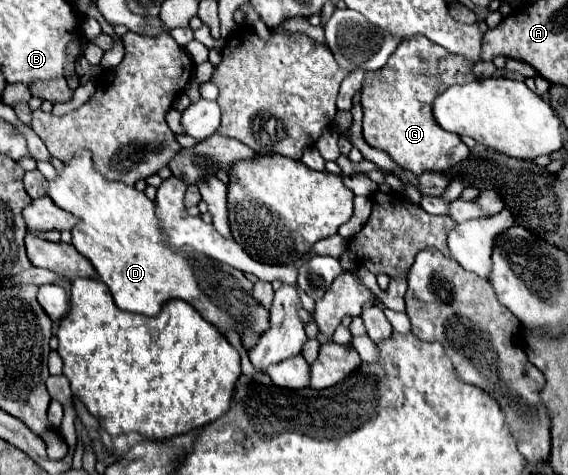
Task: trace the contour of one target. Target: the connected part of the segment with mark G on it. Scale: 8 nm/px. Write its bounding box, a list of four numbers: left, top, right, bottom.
[361,37,473,175]

